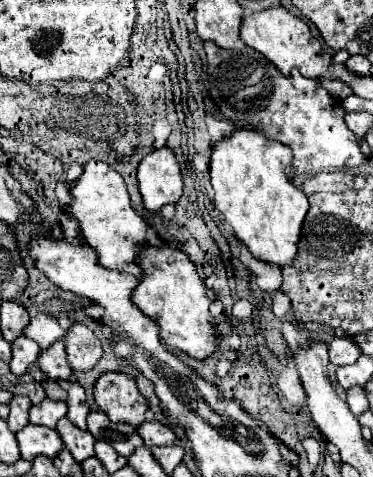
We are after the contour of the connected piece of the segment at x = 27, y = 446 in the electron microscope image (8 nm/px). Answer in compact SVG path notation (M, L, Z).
M26 424L18 434L18 444L20 444L20 454L24 460L34 460L38 454L44 454L48 458L54 458L62 448L64 442L60 440L58 432L46 426L34 426Z

